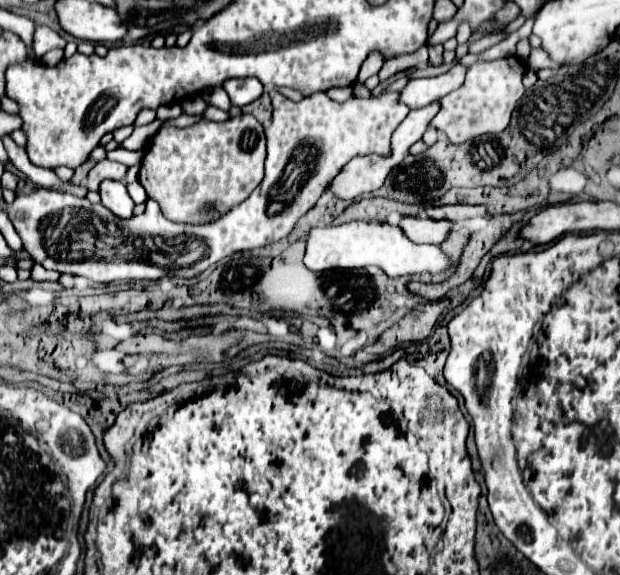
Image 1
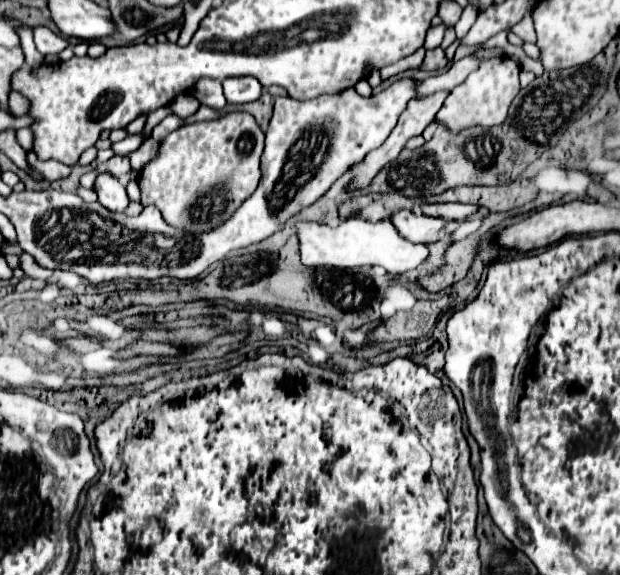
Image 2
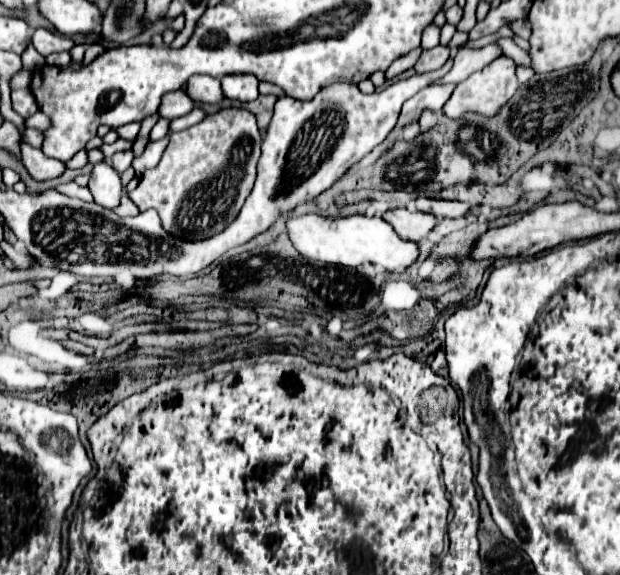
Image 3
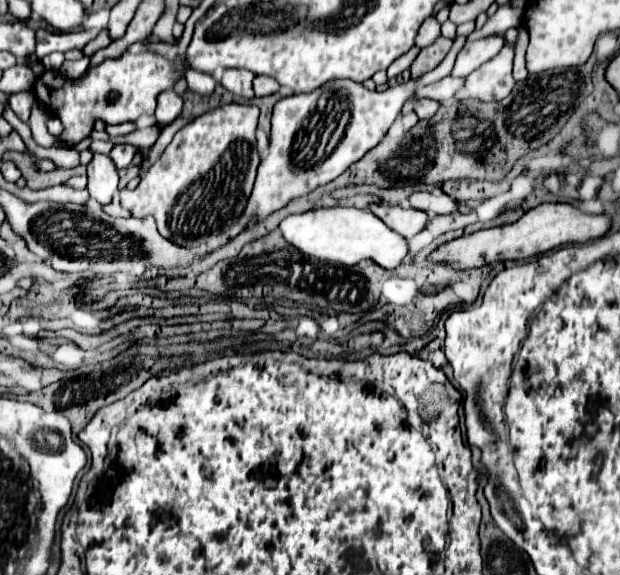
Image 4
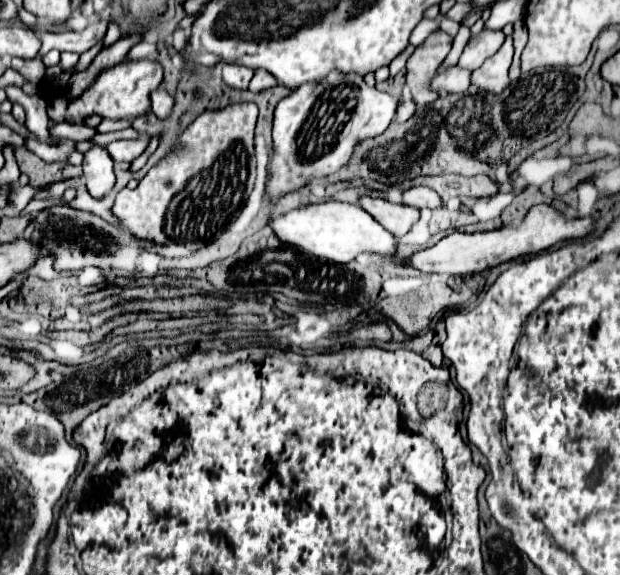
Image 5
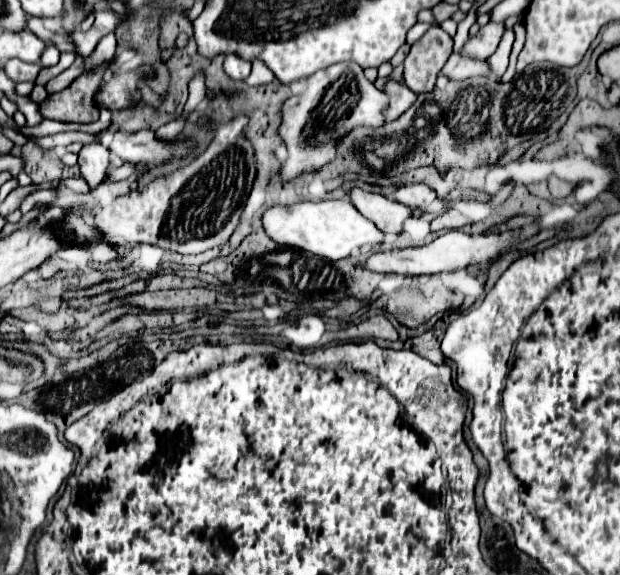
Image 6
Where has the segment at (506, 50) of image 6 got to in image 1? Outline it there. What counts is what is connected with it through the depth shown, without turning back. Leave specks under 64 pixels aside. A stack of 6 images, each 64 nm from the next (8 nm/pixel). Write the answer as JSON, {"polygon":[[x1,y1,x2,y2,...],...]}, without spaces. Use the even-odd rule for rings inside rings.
{"polygon":[[516,56,472,64,466,82,458,90,442,98,442,108,434,116,432,126,442,130,454,142,468,142,478,134,502,132,510,124,512,110,524,94,522,86,524,72,526,68]]}

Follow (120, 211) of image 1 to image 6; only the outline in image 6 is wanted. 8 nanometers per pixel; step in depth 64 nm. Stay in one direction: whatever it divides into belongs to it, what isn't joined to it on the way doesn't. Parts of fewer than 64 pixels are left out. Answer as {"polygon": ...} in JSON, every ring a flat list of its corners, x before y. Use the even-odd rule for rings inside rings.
{"polygon":[[92,142,92,144,84,144,82,150,78,152,78,166,80,166,80,174,86,178,86,182,96,188,104,176,106,176,106,170,108,170,108,148,104,148,102,144,98,142]]}

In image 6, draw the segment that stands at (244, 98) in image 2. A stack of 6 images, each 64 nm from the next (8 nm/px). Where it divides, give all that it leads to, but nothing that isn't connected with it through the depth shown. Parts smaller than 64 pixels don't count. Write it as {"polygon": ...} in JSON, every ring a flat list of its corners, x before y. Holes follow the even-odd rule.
{"polygon":[[226,54,226,60,224,60,224,70,226,74,232,78,232,80,244,80,248,74,250,74,250,62,248,60,242,60,240,56,232,56,232,54]]}

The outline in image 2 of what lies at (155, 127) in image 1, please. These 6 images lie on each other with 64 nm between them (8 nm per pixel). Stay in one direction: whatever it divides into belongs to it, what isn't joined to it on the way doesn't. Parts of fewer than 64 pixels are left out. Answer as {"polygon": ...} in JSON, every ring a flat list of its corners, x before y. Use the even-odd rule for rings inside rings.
{"polygon":[[142,132,135,135,128,135,122,141,112,144,112,150,119,155,127,155,137,150,145,141,146,138,142,136]]}

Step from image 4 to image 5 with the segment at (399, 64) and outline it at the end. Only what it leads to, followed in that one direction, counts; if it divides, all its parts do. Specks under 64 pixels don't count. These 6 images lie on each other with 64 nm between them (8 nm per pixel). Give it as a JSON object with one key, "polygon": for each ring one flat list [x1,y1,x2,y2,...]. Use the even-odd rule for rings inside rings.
{"polygon":[[408,46,404,52,400,52,392,62,390,62,390,76,396,76,404,66,406,66,406,60,408,56,414,52,414,46]]}

